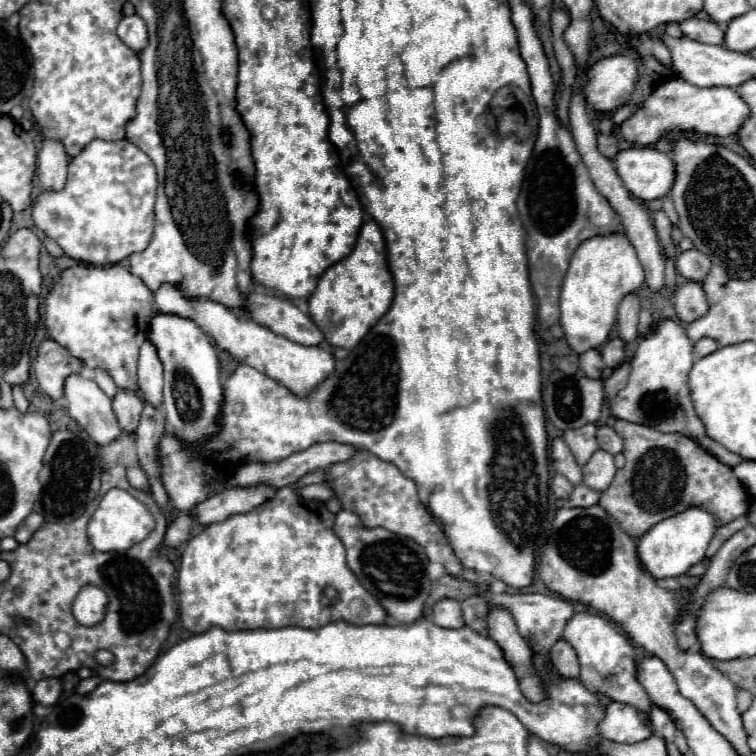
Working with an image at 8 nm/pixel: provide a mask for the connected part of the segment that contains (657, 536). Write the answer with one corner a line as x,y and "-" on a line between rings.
698,506
684,510
682,514
676,514
672,518
666,518
658,524
654,524
638,542
638,558
648,574
654,578
670,578
670,576
682,576
700,562
706,554
708,542
716,532
714,516

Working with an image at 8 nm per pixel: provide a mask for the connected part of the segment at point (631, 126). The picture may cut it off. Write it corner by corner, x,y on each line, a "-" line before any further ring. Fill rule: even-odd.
668,76
664,82
656,82
654,92
634,110
634,114
620,124
620,134
626,142
638,146
652,146
670,132
698,132
702,136
730,136
748,114
746,102
742,102
736,88
698,88
678,76

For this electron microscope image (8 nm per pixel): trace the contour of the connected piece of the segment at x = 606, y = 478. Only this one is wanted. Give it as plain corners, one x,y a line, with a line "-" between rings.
596,450
588,460
588,464
582,466
582,476
584,476
582,484
596,492
604,492
610,486
614,474
616,474
614,456
606,454
604,450

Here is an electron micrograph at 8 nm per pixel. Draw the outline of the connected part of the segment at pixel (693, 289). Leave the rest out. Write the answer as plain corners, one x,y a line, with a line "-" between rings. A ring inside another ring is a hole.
686,282
678,286
674,292
674,308
676,316
686,324
702,318
708,310
708,300
702,286
698,282

